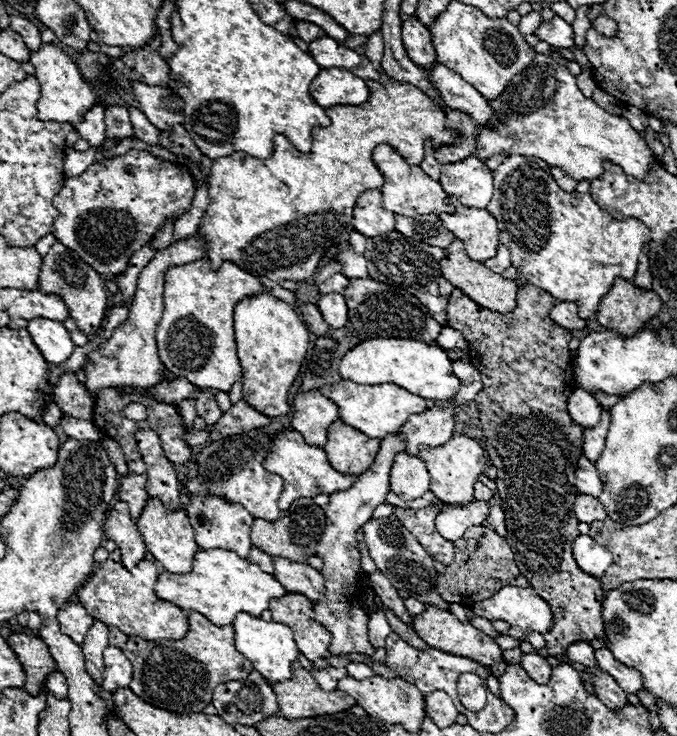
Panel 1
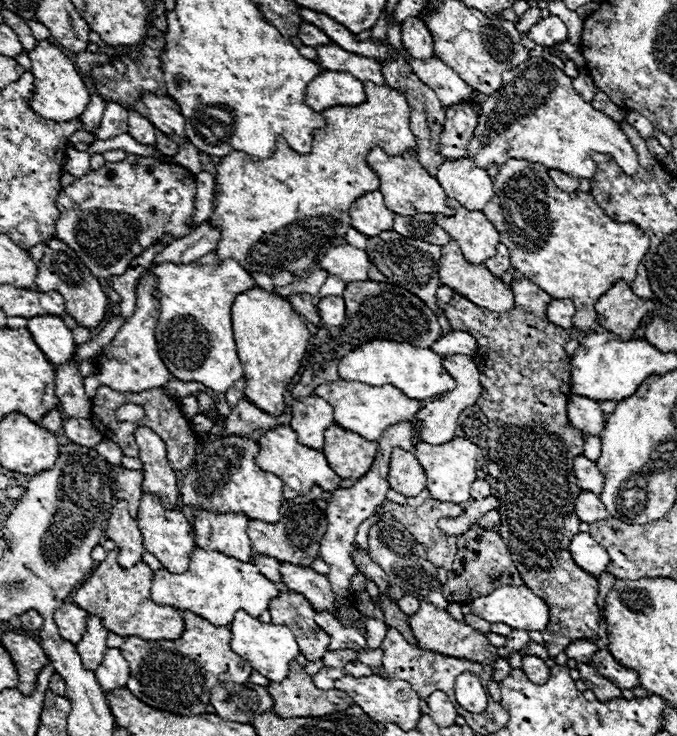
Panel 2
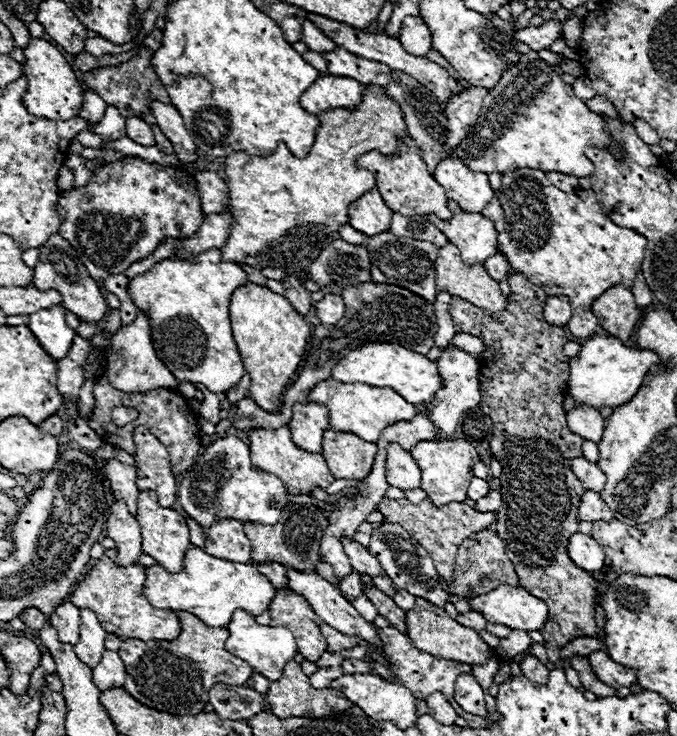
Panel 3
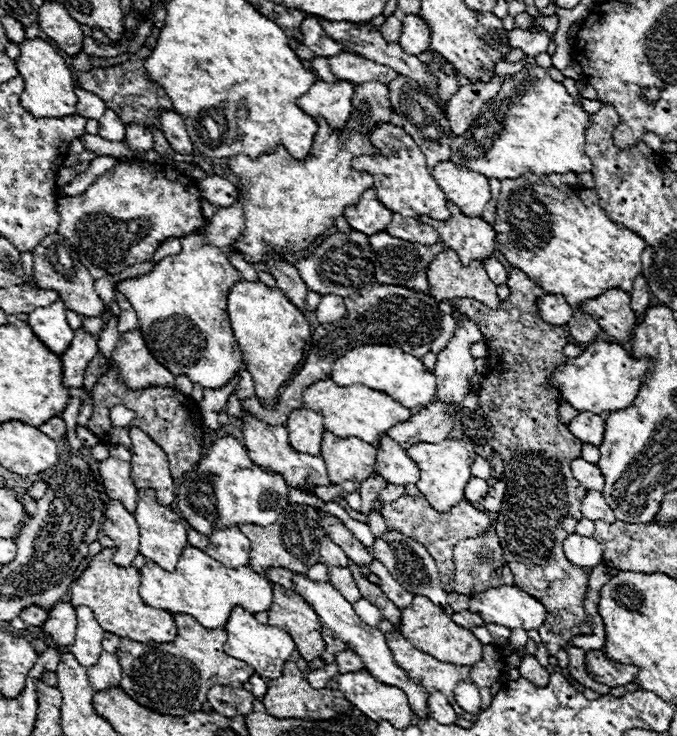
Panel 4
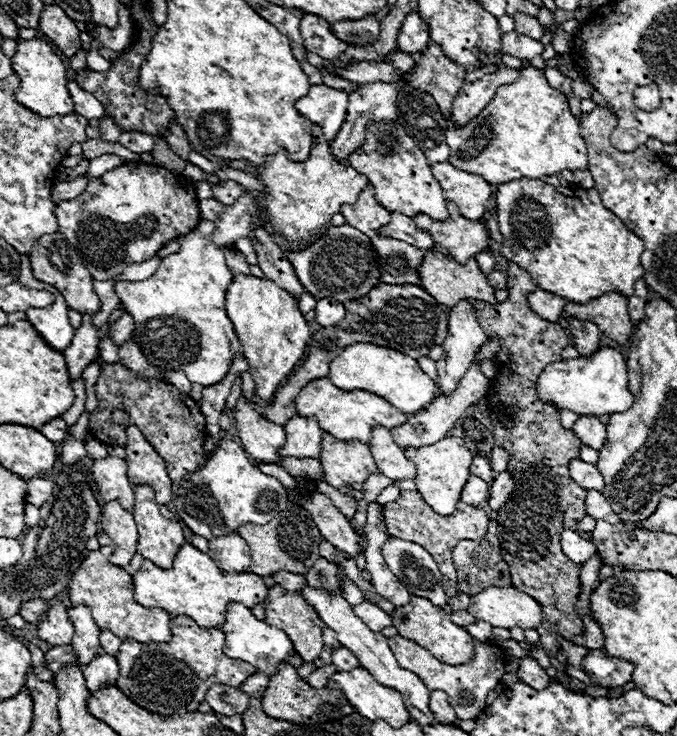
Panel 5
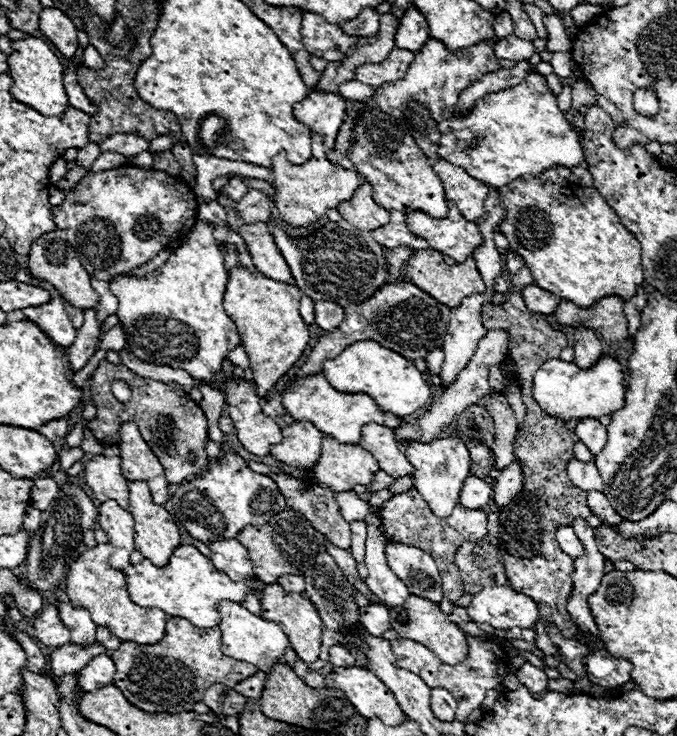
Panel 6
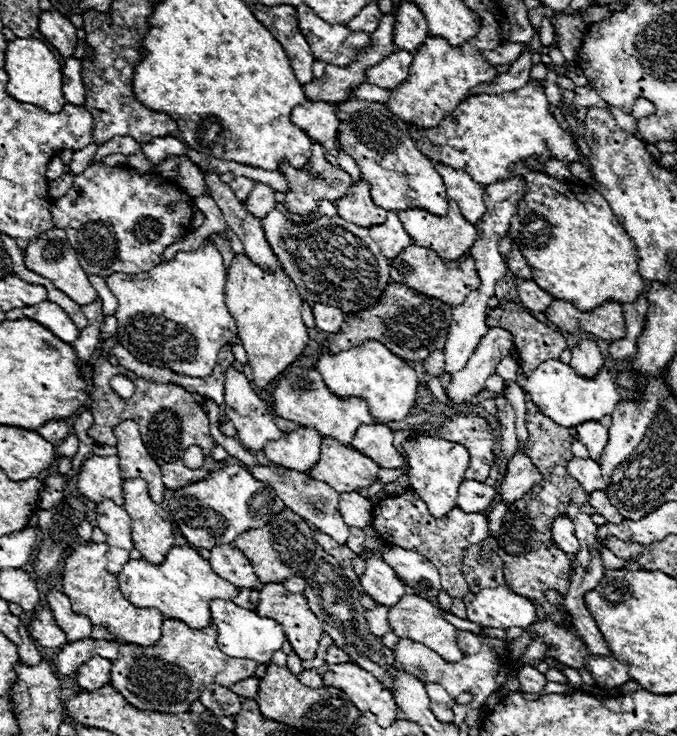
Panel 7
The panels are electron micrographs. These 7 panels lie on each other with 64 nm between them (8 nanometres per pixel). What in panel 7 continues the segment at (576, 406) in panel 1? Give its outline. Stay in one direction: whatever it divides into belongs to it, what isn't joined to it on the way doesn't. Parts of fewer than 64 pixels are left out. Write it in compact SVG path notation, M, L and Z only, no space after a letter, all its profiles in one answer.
M590 420L588 424L580 424L576 432L578 432L576 438L588 448L588 456L594 462L598 462L604 452L604 446L608 444L608 428L604 428L600 422Z

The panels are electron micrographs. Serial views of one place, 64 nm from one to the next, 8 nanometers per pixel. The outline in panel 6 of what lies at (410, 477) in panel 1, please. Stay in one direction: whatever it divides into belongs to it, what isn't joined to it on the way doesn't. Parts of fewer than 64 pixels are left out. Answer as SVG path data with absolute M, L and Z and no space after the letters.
M366 424L362 428L362 440L358 442L358 446L368 450L376 458L380 470L396 478L410 476L414 472L412 464L400 452L392 428L384 428L382 424Z

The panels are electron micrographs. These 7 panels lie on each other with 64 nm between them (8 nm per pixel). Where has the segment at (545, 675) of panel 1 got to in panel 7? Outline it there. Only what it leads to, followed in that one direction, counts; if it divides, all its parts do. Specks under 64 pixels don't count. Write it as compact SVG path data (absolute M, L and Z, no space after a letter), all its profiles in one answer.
M522 666L518 670L518 682L520 682L520 690L526 694L538 694L542 692L542 688L546 686L546 676L540 674L536 668L532 666Z

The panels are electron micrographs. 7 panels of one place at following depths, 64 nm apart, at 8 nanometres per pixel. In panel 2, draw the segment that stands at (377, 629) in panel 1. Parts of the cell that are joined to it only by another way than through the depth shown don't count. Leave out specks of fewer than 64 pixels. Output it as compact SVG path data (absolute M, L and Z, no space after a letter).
M366 618L366 628L368 628L368 640L366 640L366 648L364 650L374 650L380 648L380 642L384 640L384 632L386 632L386 624L376 620L376 618Z

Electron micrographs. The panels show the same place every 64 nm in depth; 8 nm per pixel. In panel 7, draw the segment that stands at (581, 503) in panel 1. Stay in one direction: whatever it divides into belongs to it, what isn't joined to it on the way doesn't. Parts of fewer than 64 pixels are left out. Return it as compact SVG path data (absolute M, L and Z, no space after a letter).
M596 490L596 492L592 492L590 494L590 498L588 498L588 502L598 510L598 514L602 514L608 522L612 522L612 524L620 524L624 518L618 514L618 510L610 504L610 500L608 500L608 496L606 496L606 492L602 492L602 490Z

